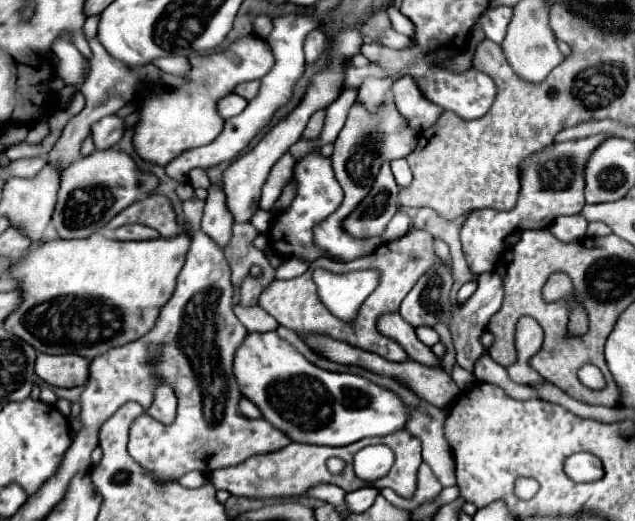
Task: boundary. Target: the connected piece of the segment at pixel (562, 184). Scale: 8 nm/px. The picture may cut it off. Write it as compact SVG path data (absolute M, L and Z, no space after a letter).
M591 136L583 140L571 142L555 142L539 152L533 152L521 162L521 190L517 196L517 206L511 210L473 210L469 212L463 228L461 228L461 244L465 260L473 274L483 274L493 270L503 240L515 230L531 230L531 228L547 228L559 216L579 214L585 206L583 200L583 166L591 150L607 136Z

